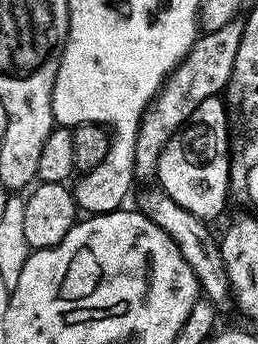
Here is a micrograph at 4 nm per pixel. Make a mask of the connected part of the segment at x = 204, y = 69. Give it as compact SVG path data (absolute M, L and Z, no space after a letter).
M235 21L224 25L219 31L208 31L199 34L192 49L183 57L165 83L158 90L154 102L146 108L140 121L140 129L136 137L132 175L135 180L155 178L160 161L160 153L164 153L164 145L168 145L177 131L196 113L196 105L213 95L221 96L232 77L232 69L236 61L236 49L240 49L242 23Z

